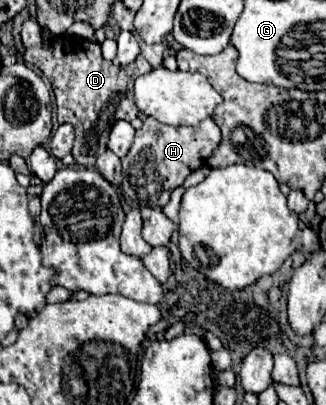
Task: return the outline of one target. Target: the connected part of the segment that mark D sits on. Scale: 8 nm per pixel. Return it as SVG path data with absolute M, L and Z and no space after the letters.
M34 18L26 20L22 26L22 42L26 46L24 60L36 66L52 84L58 108L58 122L70 122L76 128L76 140L72 156L80 166L94 166L96 158L106 150L110 128L116 120L132 122L138 116L138 108L126 108L118 104L118 68L102 58L100 44L64 36L56 48L42 46L40 26Z

